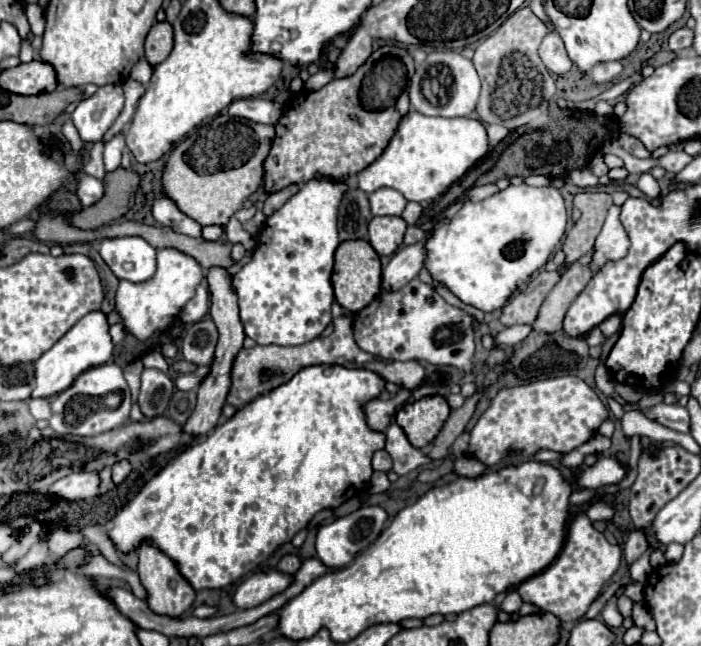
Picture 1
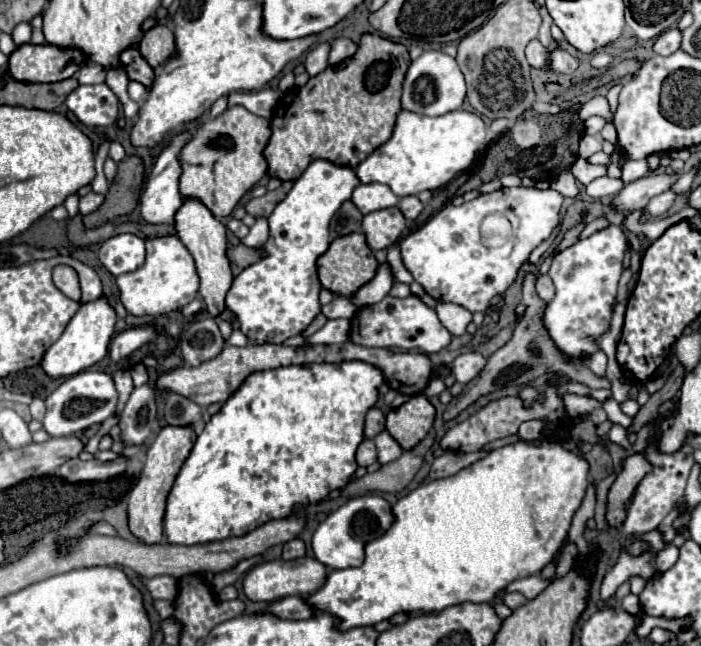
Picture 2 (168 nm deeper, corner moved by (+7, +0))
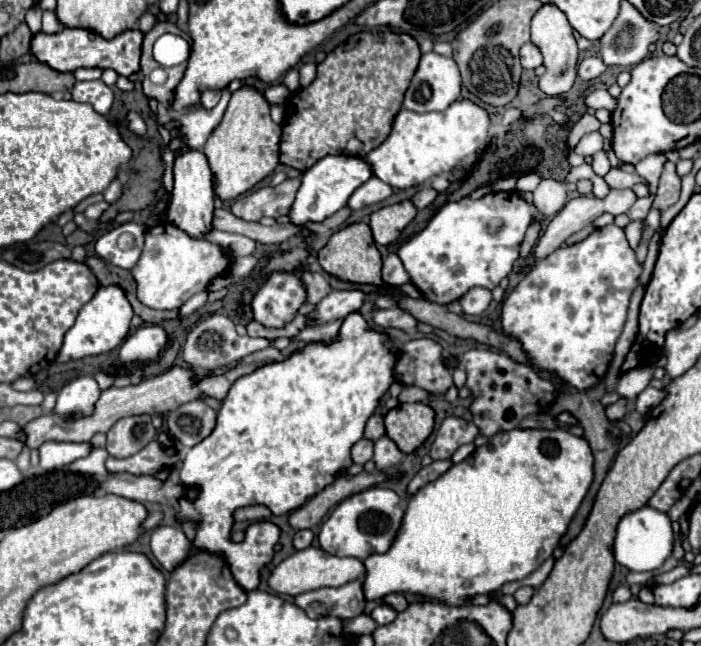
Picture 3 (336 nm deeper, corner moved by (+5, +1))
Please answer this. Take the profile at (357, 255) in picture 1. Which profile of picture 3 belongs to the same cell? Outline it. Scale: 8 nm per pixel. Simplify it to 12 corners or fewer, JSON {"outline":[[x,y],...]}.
{"outline":[[366,223],[334,233],[320,267],[344,281],[382,285]]}

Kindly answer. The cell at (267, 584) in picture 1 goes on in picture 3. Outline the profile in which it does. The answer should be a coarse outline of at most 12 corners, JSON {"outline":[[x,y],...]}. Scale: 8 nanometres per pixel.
{"outline":[[306,547],[268,585],[282,595],[340,587],[364,577],[364,561]]}

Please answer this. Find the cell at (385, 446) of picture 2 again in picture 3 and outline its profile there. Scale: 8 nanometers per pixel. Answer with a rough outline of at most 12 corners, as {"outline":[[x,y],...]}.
{"outline":[[390,437],[374,443],[374,463],[378,471],[396,467],[402,451]]}

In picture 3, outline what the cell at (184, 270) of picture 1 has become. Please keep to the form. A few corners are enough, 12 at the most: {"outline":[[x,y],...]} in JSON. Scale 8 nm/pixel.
{"outline":[[174,223],[146,231],[138,299],[178,309],[226,275],[222,245]]}

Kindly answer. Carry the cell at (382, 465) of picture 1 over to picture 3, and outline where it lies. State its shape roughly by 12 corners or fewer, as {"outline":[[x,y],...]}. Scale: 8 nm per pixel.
{"outline":[[368,439],[354,443],[350,453],[354,463],[364,465],[374,455]]}

